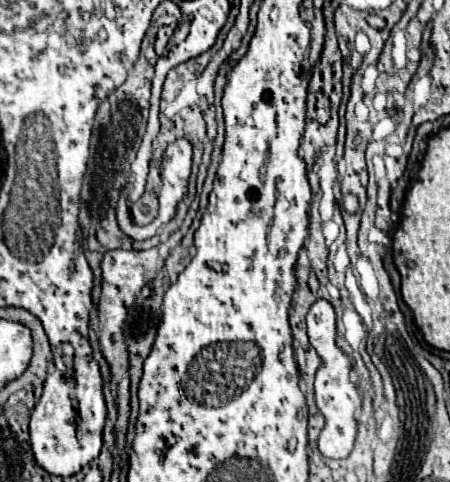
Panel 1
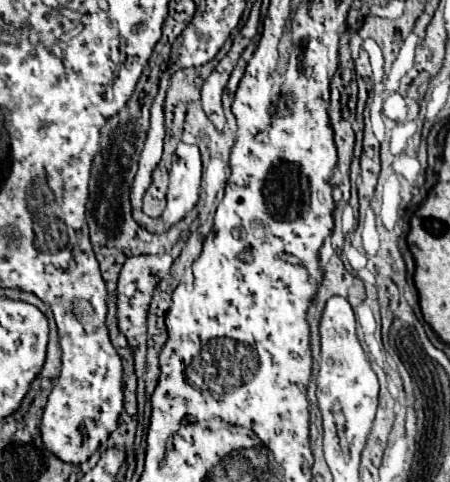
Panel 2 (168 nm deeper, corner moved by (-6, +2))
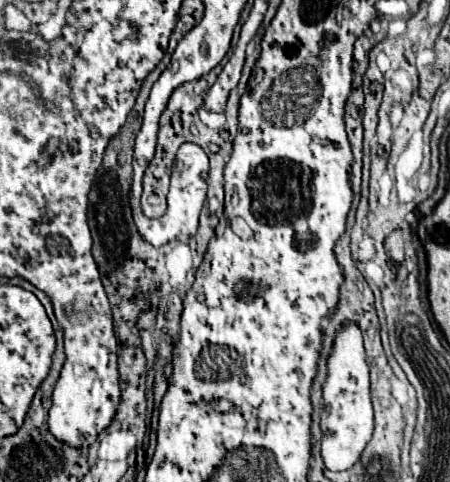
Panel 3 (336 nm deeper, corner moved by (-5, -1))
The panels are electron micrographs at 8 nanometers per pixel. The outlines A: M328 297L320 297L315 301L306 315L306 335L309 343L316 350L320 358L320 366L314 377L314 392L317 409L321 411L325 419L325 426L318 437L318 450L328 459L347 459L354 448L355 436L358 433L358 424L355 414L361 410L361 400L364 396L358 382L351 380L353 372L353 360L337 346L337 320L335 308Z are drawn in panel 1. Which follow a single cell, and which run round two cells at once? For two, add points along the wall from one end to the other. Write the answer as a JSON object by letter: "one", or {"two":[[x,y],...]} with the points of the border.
{"A":"one"}

